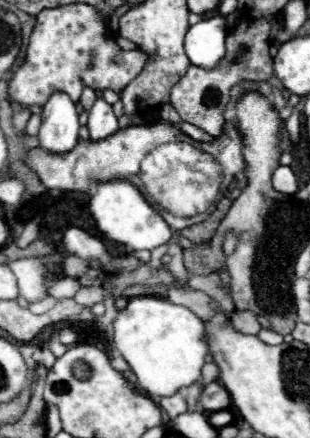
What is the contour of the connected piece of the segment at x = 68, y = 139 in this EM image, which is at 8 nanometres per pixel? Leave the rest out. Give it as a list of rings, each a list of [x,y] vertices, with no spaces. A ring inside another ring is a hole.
[[[58,92],[52,94],[42,110],[42,126],[38,132],[40,148],[50,154],[68,154],[78,144],[78,114],[74,102]]]

